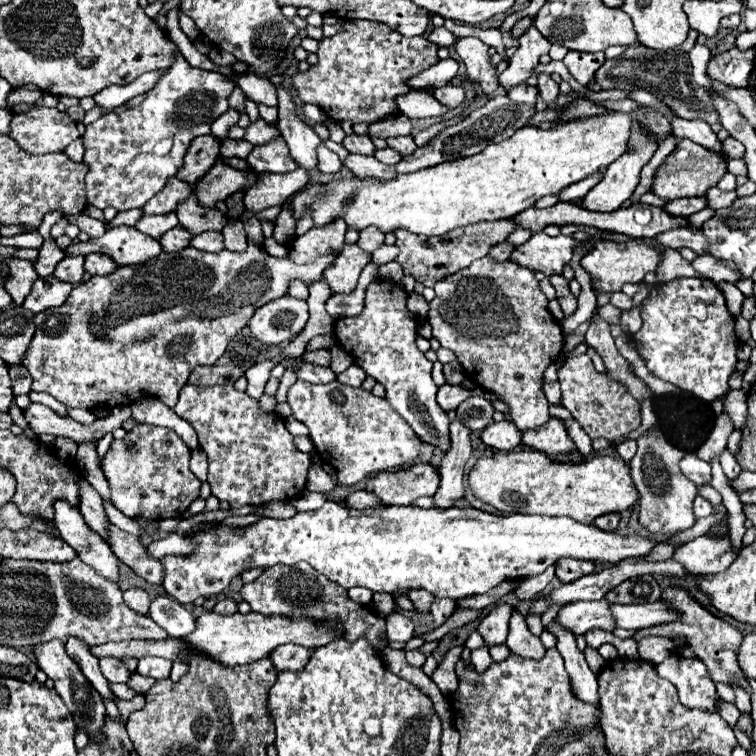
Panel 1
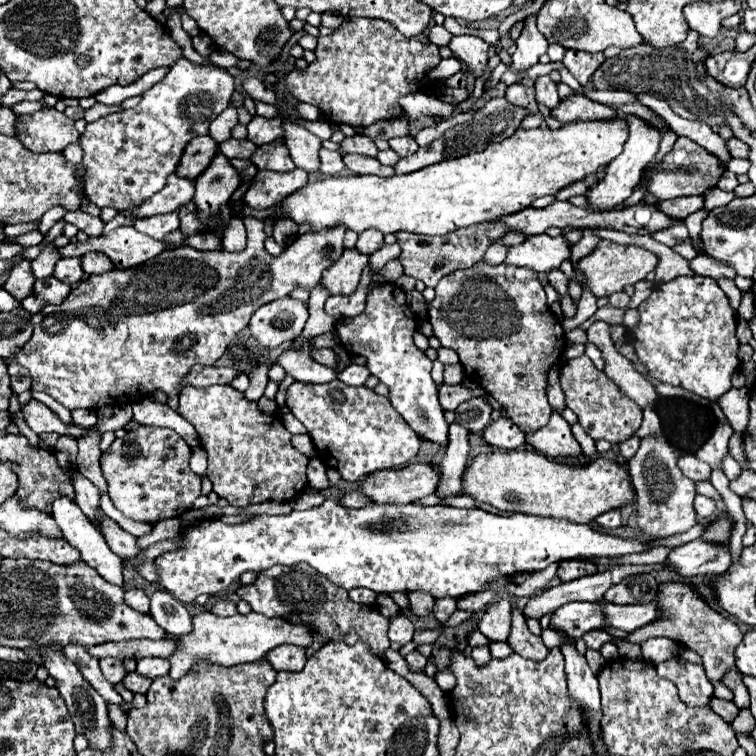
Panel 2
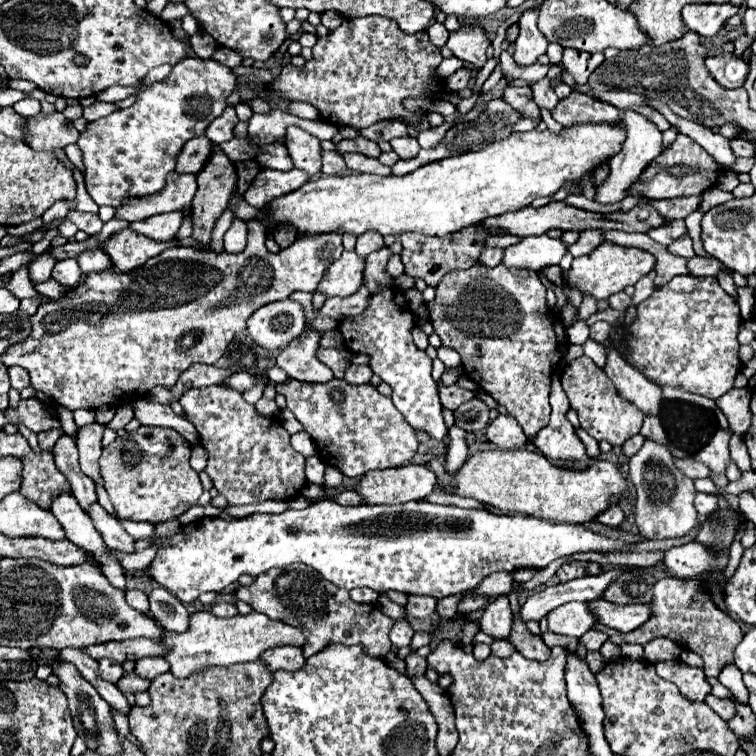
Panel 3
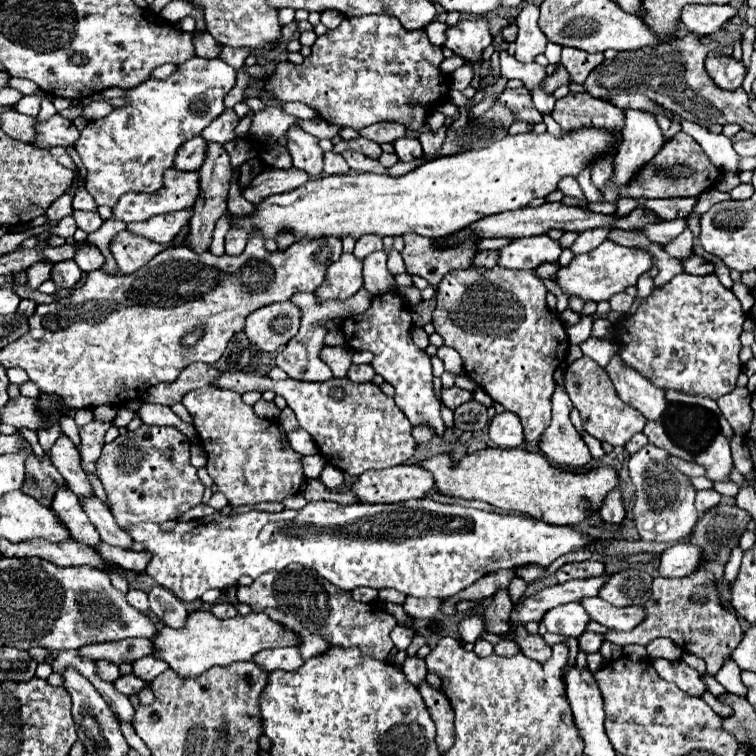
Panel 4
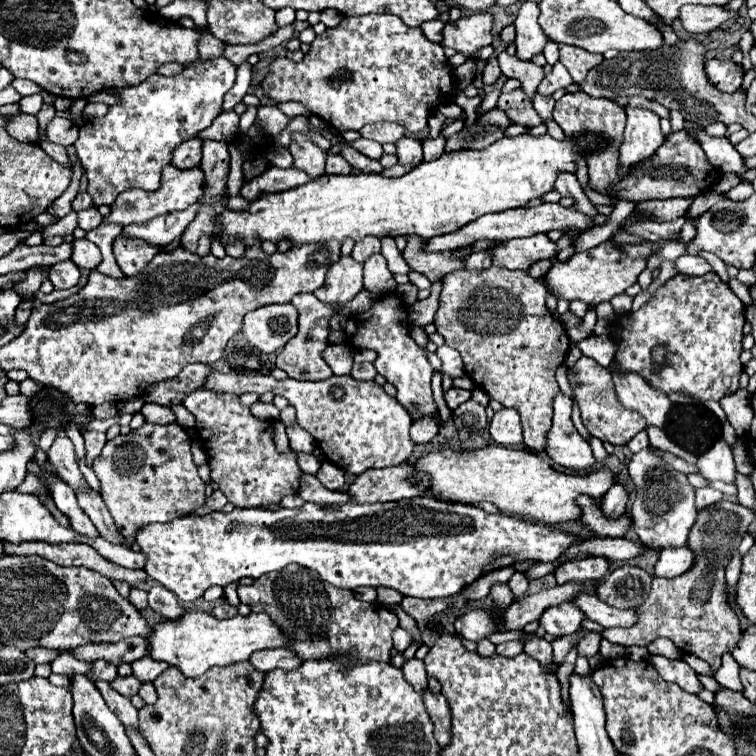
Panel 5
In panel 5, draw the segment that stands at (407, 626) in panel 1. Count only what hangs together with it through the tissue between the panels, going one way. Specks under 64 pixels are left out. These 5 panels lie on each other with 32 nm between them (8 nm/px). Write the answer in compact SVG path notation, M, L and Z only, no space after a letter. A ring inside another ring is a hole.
M398 628L398 630L392 634L392 638L394 638L394 648L396 648L398 652L404 652L404 650L412 644L412 636L410 636L406 630L402 630L402 628Z

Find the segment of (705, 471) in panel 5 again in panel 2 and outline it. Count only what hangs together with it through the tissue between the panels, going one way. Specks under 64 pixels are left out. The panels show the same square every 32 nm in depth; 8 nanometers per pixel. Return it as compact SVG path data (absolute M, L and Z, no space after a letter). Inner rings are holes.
M730 424L716 426L712 438L696 452L696 458L710 464L712 468L722 468L722 460L728 456L728 438L734 434Z

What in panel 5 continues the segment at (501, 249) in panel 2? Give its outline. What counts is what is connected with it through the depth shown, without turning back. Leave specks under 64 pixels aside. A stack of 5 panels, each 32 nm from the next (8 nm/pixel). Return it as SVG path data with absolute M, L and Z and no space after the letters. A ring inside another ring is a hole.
M476 252L476 254L470 254L464 262L464 270L486 270L490 268L490 256L486 252Z

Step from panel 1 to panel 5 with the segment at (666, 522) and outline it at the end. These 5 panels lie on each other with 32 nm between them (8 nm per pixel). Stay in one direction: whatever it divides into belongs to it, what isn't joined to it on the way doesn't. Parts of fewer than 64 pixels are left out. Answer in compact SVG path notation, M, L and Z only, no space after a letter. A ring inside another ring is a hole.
M644 448L642 452L634 454L628 464L628 470L630 478L636 484L636 500L630 512L634 520L634 530L642 540L642 544L648 550L656 552L684 546L688 540L688 530L692 528L698 512L694 506L694 488L688 482L686 474L676 472L650 448Z

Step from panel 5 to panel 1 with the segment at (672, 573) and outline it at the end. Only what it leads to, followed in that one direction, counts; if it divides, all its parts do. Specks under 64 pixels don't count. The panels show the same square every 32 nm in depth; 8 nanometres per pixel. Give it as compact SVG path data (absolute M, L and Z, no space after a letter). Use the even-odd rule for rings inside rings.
M700 536L676 548L672 560L680 562L688 574L716 574L724 572L736 558L730 538Z

